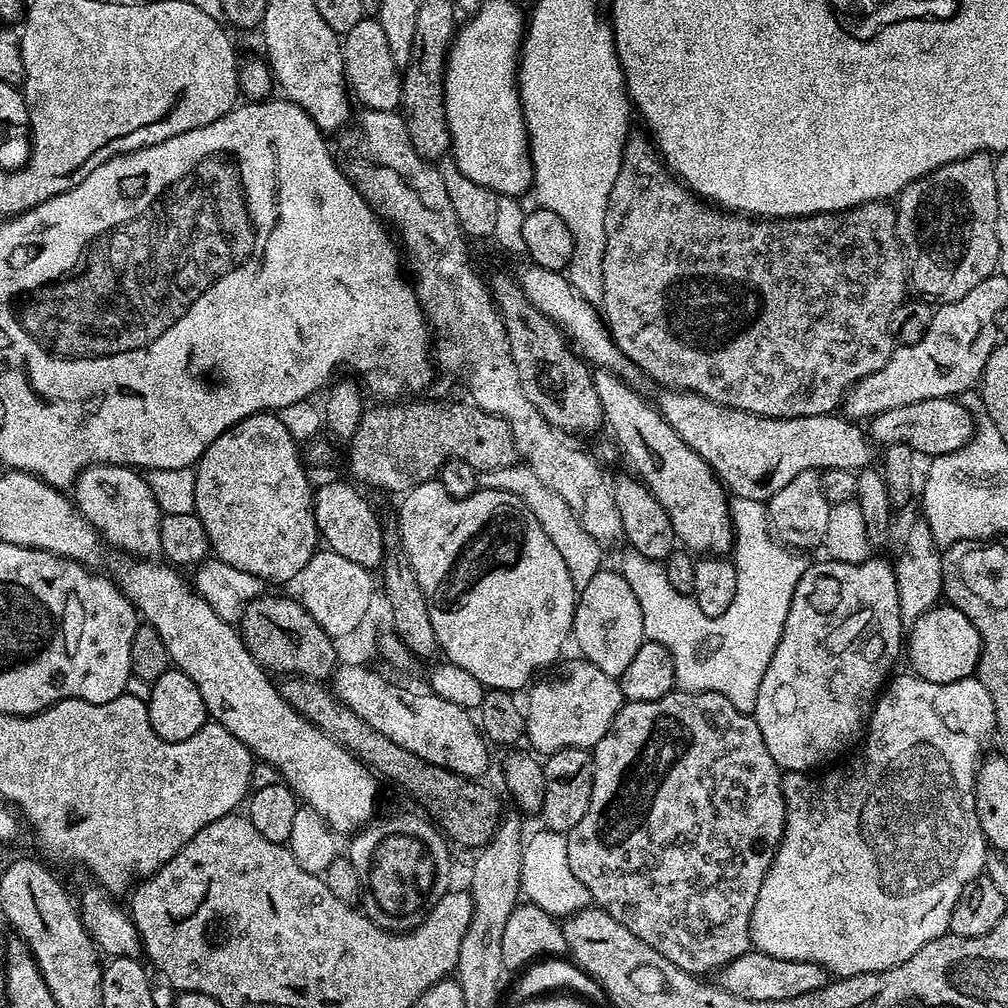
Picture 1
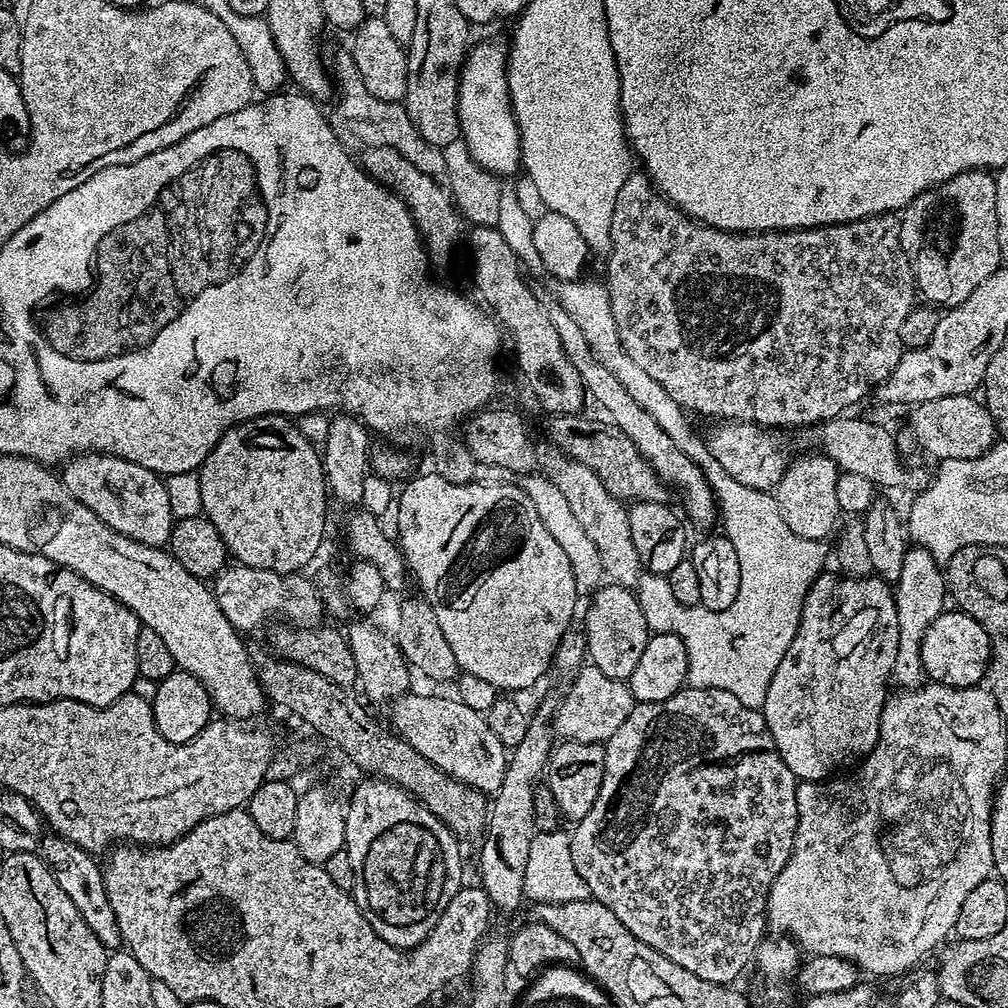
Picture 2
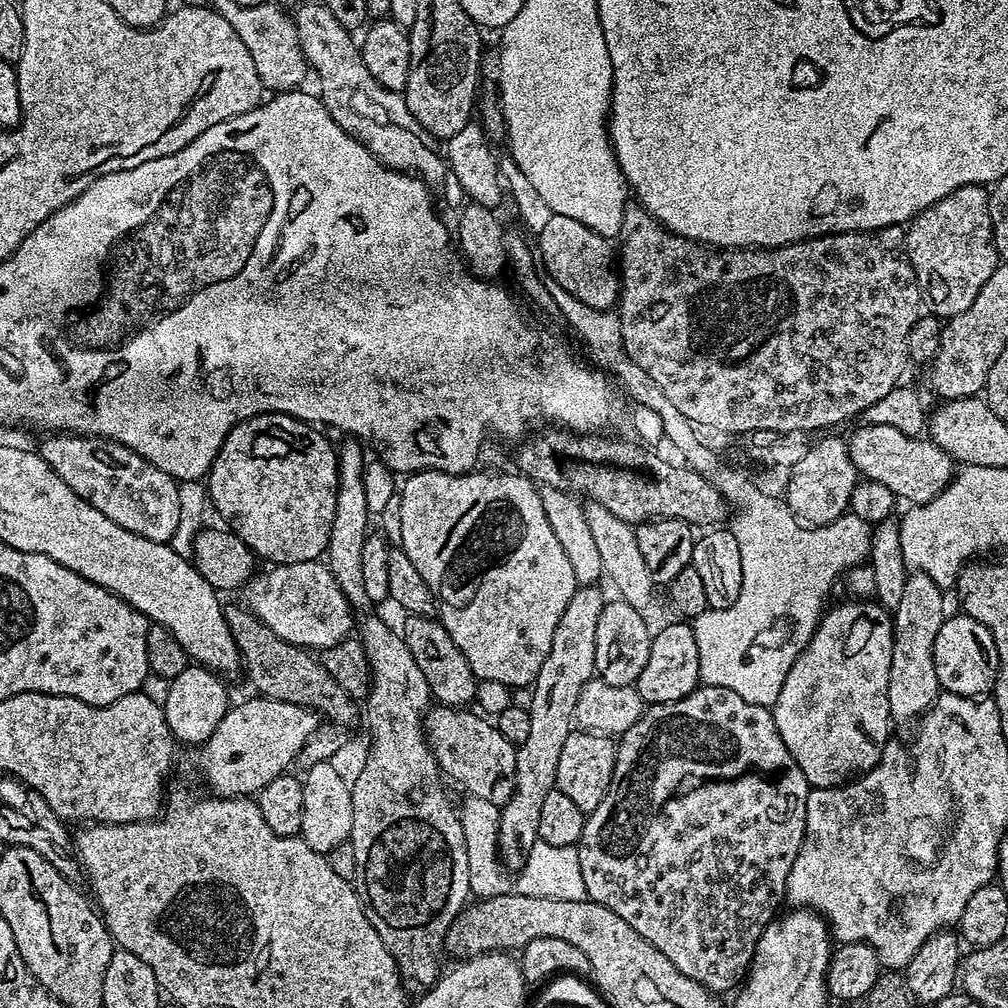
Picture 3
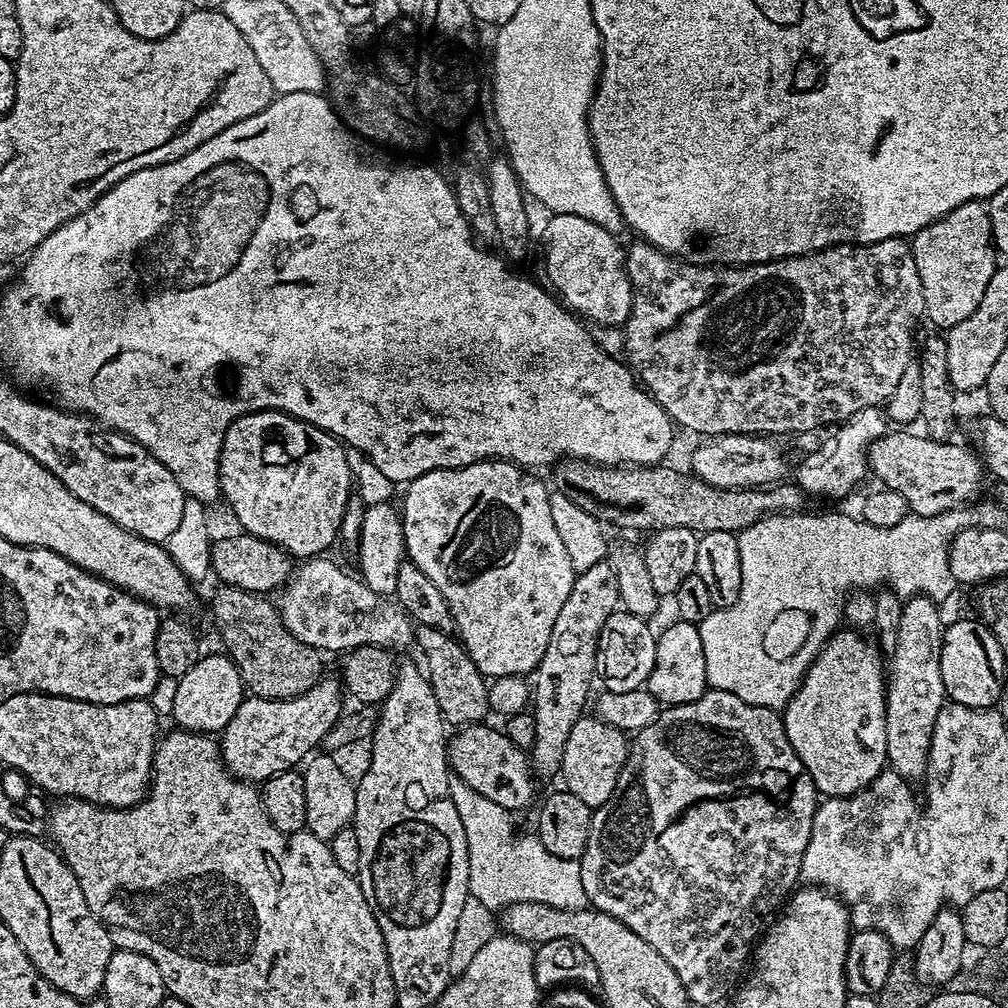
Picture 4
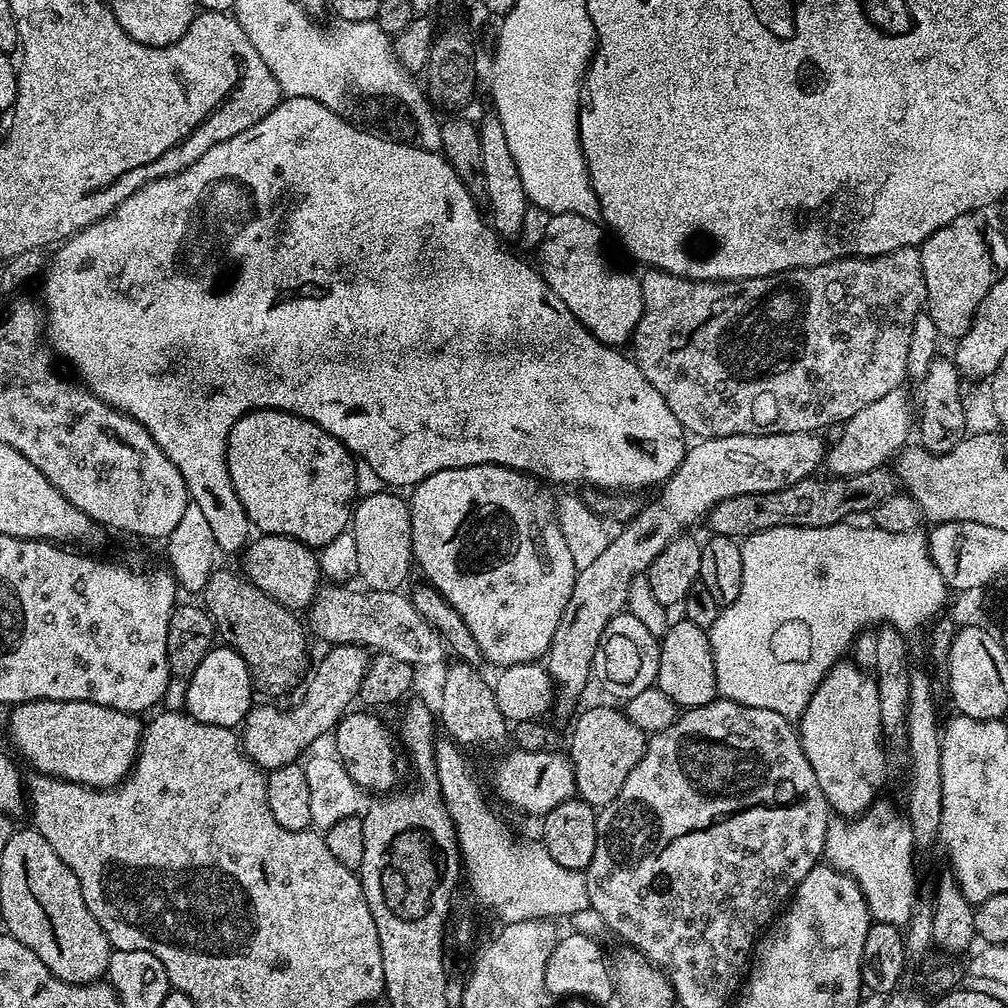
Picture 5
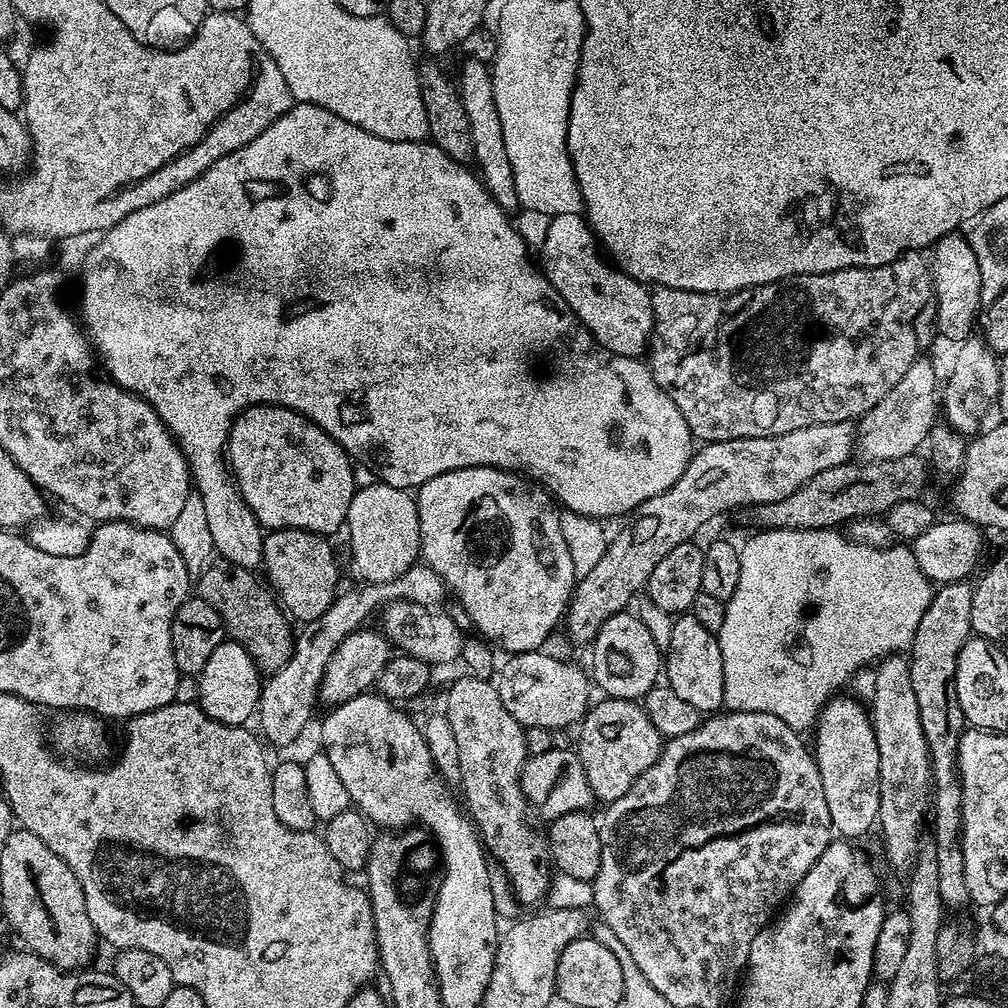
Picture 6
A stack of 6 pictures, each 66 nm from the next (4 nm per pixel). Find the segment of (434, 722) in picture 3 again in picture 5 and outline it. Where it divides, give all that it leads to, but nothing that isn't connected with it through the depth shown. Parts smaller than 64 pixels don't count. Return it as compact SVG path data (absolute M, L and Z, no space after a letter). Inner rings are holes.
M545 750L542 752L512 753L501 762L492 776L492 784L496 792L508 804L513 804L520 812L529 812L536 818L543 818L554 806L573 799L576 796L576 783L572 761L560 752Z

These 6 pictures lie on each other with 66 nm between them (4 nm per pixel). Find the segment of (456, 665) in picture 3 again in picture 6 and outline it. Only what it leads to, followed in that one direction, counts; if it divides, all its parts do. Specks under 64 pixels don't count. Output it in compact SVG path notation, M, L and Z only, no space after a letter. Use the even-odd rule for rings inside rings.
M463 675L449 686L448 697L444 700L450 730L454 730L458 745L463 807L487 855L500 863L499 871L506 877L513 897L521 905L536 904L539 900L541 903L548 895L550 864L541 833L539 836L528 821L530 805L520 789L520 771L529 757L524 728L511 716L510 710L502 706L502 698L498 698L498 690L491 679Z

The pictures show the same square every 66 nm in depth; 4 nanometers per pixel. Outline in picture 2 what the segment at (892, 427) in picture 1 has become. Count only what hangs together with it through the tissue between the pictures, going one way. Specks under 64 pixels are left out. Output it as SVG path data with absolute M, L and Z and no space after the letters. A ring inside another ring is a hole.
M975 395L934 398L930 402L915 405L911 412L910 427L919 451L933 456L933 461L978 458L987 448L997 443L996 423Z

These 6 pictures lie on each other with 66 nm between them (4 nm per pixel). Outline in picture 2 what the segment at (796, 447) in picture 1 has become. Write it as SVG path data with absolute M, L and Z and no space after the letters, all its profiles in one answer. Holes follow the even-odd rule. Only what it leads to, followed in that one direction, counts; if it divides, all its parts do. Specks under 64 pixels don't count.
M845 414L837 416L834 420L826 420L815 429L816 440L820 443L819 451L829 456L831 460L835 460L841 472L862 474L881 489L919 489L925 483L924 476L918 469L907 468L904 465L907 463L896 449L895 435L891 431L888 433L882 425L875 424L872 420L859 420L858 417L852 415L856 414ZM720 422L715 427L716 429L706 436L706 443L710 454L714 454L714 458L718 458L721 463L722 470L726 470L732 478L738 478L742 486L750 486L763 492L775 489L790 465L790 457L784 453L784 448L776 437L779 435L754 423Z

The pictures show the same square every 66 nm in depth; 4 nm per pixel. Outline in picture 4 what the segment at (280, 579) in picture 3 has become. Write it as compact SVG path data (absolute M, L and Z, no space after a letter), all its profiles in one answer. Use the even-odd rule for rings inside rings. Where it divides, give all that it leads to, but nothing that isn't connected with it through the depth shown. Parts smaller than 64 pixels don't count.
M308 558L304 564L295 569L288 581L275 593L274 603L277 611L280 612L282 622L298 642L306 642L306 646L319 650L321 653L340 652L347 654L353 648L361 648L369 644L389 650L404 648L411 645L414 640L414 624L409 619L404 609L398 605L395 599L379 596L370 590L370 586L364 584L363 579L351 576L343 572L338 565L328 558Z

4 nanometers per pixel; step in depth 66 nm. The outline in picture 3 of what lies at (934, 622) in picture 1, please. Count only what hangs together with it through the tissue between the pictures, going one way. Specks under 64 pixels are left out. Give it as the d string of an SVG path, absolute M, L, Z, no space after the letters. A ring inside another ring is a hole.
M963 614L944 619L938 638L934 638L934 674L938 674L943 691L983 697L993 691L999 665L994 638L985 624Z

